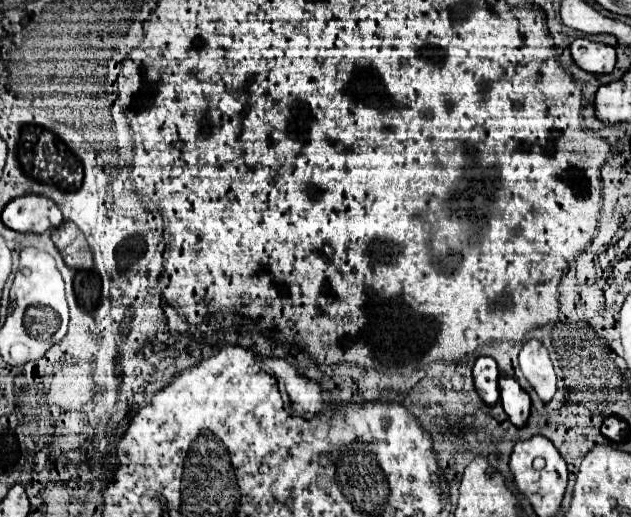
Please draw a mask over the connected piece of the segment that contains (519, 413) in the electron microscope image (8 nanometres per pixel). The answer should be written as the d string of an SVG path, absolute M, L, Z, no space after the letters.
M509 376L499 378L499 392L501 392L501 404L503 404L509 420L517 428L525 426L525 422L529 420L529 412L531 412L529 394L525 390L521 390L521 386L517 384L515 378L509 378Z

